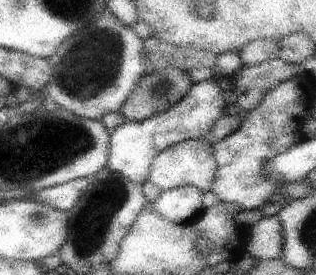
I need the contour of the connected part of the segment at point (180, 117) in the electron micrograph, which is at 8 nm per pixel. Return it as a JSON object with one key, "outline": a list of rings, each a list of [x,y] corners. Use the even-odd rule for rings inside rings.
{"outline":[[[223,53],[218,55],[218,61],[215,66],[213,77],[204,82],[192,84],[189,93],[170,111],[159,111],[151,119],[145,121],[127,121],[110,132],[110,147],[108,167],[129,181],[135,183],[145,183],[151,173],[151,165],[155,158],[169,149],[171,145],[177,145],[185,140],[203,139],[209,141],[213,125],[217,123],[224,115],[227,115],[226,107],[228,104],[224,99],[224,91],[218,85],[218,81],[223,78],[236,77],[243,67],[243,62],[239,53]]]}

